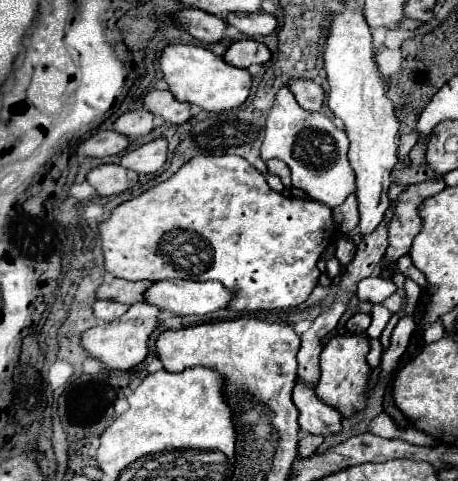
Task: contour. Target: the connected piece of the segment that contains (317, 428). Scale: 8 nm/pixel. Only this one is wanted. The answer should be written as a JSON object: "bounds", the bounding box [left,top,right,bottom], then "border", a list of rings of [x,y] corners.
{"bounds":[293,383,341,437],"border":[[[299,383],[293,389],[293,403],[299,409],[301,431],[323,437],[341,433],[341,415],[335,409],[321,403],[313,393],[315,391],[303,391]]]}

